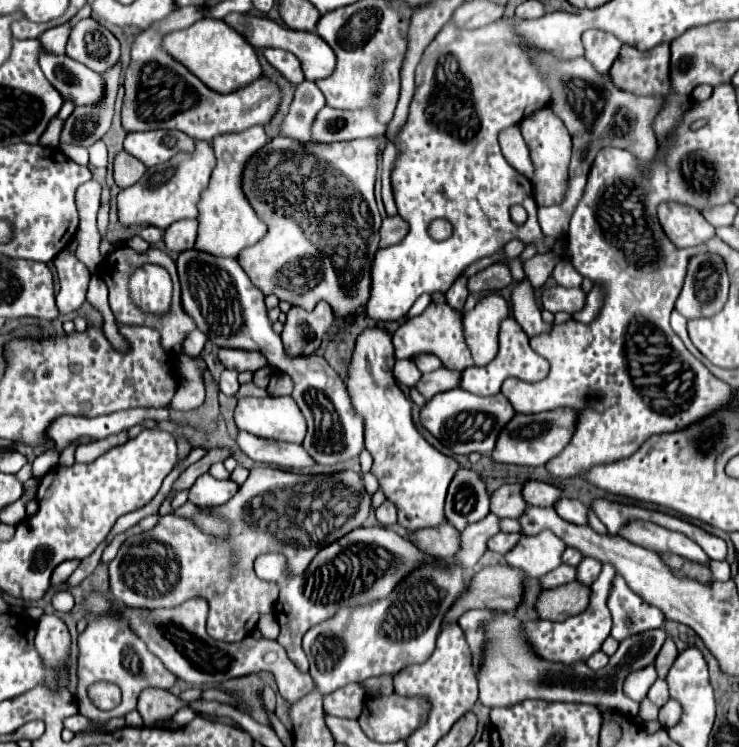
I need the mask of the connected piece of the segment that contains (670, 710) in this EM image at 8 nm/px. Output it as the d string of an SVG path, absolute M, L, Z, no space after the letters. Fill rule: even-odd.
M668 700L668 702L660 708L660 724L662 724L664 728L672 728L672 726L680 720L680 714L682 714L680 704L678 704L676 700Z

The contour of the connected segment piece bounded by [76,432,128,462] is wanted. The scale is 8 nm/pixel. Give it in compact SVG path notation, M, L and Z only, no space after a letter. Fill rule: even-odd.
M120 432L120 434L108 436L108 438L104 438L104 440L80 444L80 446L76 446L76 462L92 462L92 460L96 460L100 454L104 454L106 450L110 450L112 446L124 444L126 440L128 440L128 438L126 438L126 432Z

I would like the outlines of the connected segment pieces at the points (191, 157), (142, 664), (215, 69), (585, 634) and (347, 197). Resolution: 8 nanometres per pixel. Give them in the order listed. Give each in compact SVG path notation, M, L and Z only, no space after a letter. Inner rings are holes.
M198 142L196 150L192 154L180 152L174 158L170 158L168 162L148 168L144 178L140 178L140 182L132 184L130 188L120 190L120 194L116 198L118 222L124 228L156 226L156 228L164 230L176 220L196 218L198 216L196 204L200 200L200 192L208 186L214 166L216 166L216 158L214 158L212 146L208 142Z
M112 612L106 614L104 618L92 618L88 622L88 628L80 634L78 638L78 690L76 690L76 700L78 700L78 712L86 716L96 730L102 730L106 722L114 716L126 716L136 708L136 700L144 688L162 688L170 690L176 684L176 676L170 674L170 670L164 668L160 660L154 658L152 652L132 634L132 630L126 630L124 620ZM106 680L114 682L122 690L122 702L114 710L100 710L88 700L88 686L92 682Z
M202 18L186 30L176 30L166 34L162 40L162 46L168 54L172 54L176 62L186 66L196 78L208 84L208 88L214 92L238 90L254 82L262 72L254 48L222 20Z
M610 564L602 566L600 576L596 578L596 582L590 586L590 604L584 612L564 620L564 622L548 622L548 620L528 620L522 622L522 630L526 632L526 642L530 644L530 648L548 662L562 662L562 664L576 664L576 662L586 662L594 652L600 650L602 642L608 638L610 628L612 628L612 618L610 618L610 610L606 606L610 588L612 588L612 580L614 580L614 570Z
M276 136L276 138L272 138L272 140L270 140L270 142L268 142L268 144L266 144L266 146L262 146L262 148L260 148L260 150L258 150L258 152L256 152L256 154L254 154L254 156L252 156L252 158L250 158L250 160L248 160L248 162L246 162L246 166L244 166L244 172L242 172L242 190L244 190L244 196L246 196L246 200L248 200L248 202L250 202L250 206L252 206L252 208L254 208L254 212L256 212L256 216L258 216L258 218L260 218L260 220L262 220L262 222L264 222L264 224L266 224L266 226L268 226L268 232L266 232L266 236L264 236L264 238L262 238L262 240L258 240L258 242L256 242L256 244L254 244L254 246L250 246L250 248L246 248L246 250L242 250L242 252L240 252L240 254L238 254L238 262L240 262L240 266L242 266L242 268L244 268L244 272L246 272L246 274L248 274L248 276L250 276L250 280L252 280L252 284L254 284L254 286L256 286L256 288L258 288L258 290L260 290L260 292L262 292L262 294L264 294L264 296L268 296L268 294L276 294L276 296L278 296L278 298L280 298L280 300L284 300L284 302L290 302L290 304L292 304L292 306L294 306L294 304L296 304L296 306L300 306L300 308L314 308L314 306L316 306L316 302L318 302L318 300L326 300L326 302L328 302L328 304L330 304L330 306L332 306L332 310L334 310L334 314L336 314L336 320L334 320L334 322L336 322L336 324L338 324L338 330L336 330L336 334L340 334L340 332L342 332L342 330L344 330L344 326L346 326L346 324L348 324L348 322L352 322L352 318L354 318L354 316L356 316L356 314L360 314L360 310L362 310L362 308L364 308L364 306L366 306L366 302L368 302L368 298L370 298L370 284L372 284L372 260L374 260L374 254L376 254L376 250L378 250L378 238L380 238L380 236L378 236L378 230L380 230L380 222L382 222L382 218L380 218L380 212L378 212L378 206L376 206L376 200L374 200L374 182L376 182L376 166L378 166L378 154L380 154L380 142L378 142L378 138L362 138L362 140L350 140L350 142L334 142L334 144L316 144L316 142L296 142L296 140L292 140L292 138L284 138L284 136ZM304 258L310 258L310 278L298 278L298 276L292 276L292 278L290 278L290 276L286 276L286 274L282 274L282 272L284 272L284 270L288 270L288 268L290 268L290 266L292 266L292 264L296 264L296 262L300 262L300 260L304 260Z

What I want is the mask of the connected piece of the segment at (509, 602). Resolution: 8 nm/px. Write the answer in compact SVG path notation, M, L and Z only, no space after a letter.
M494 566L476 572L468 582L468 590L460 594L446 612L442 624L456 622L472 608L492 608L514 614L522 598L522 578L524 574L510 566Z

